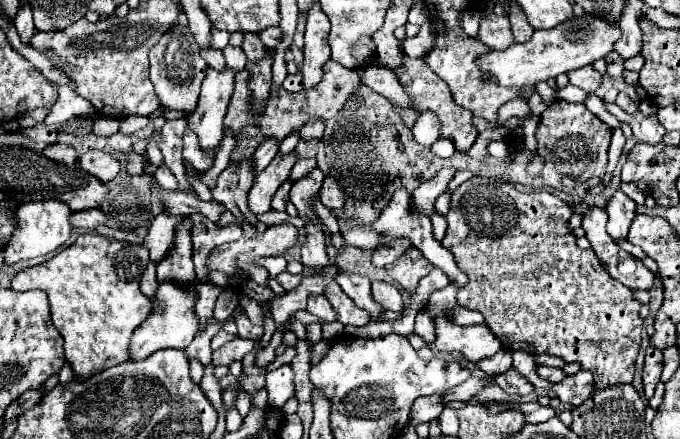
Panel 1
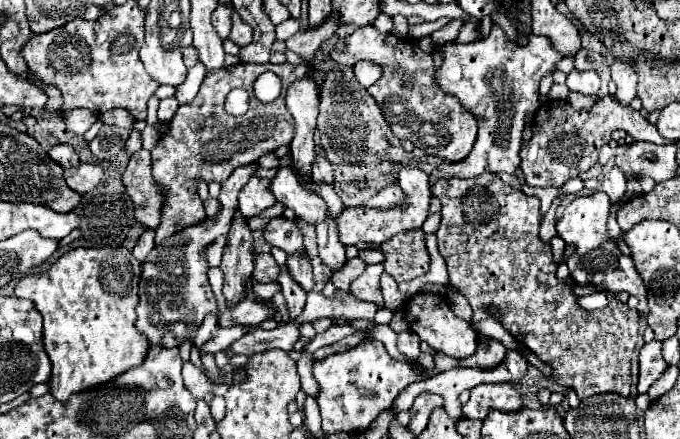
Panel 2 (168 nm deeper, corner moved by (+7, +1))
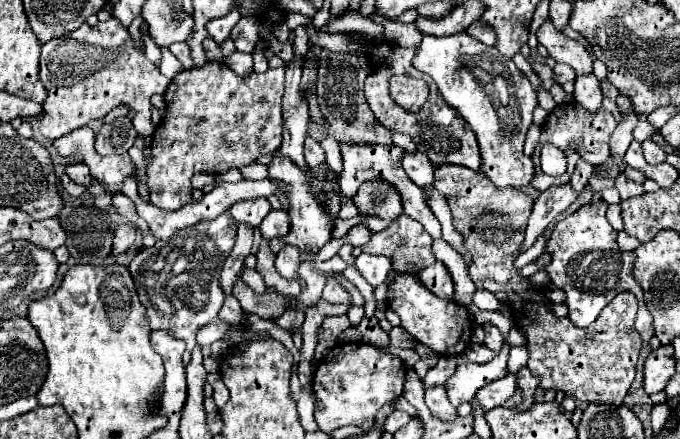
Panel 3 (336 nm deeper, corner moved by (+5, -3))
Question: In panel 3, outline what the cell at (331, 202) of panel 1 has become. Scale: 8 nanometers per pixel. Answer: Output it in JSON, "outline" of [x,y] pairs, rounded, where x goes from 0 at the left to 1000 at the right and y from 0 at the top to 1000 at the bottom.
{"outline":[[[451,310],[449,319],[449,364],[457,383],[469,383],[472,374],[478,374],[478,346],[457,310]]]}

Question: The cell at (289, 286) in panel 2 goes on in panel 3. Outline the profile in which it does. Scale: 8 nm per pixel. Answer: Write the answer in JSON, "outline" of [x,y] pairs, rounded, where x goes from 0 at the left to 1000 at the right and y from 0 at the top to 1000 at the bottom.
{"outline":[[[425,556],[407,579],[407,592],[404,592],[404,610],[407,620],[422,633],[422,638],[440,638],[440,574],[437,565],[428,565]]]}

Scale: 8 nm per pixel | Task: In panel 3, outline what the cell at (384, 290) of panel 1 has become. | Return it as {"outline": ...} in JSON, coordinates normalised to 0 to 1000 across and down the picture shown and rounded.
{"outline":[[[531,579],[522,597],[528,624],[546,647],[546,651],[557,651],[566,633],[569,620],[575,620],[575,592],[569,592],[566,583],[546,583],[546,579]]]}

